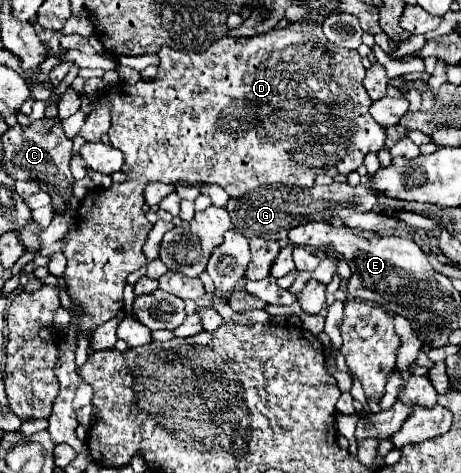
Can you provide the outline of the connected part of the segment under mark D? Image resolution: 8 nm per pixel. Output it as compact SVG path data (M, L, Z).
M311 20L309 22L295 22L287 28L275 28L273 32L269 34L261 34L261 36L251 36L251 38L221 38L219 42L215 42L213 46L209 46L205 52L183 52L183 50L173 50L169 46L161 46L161 50L157 52L161 64L159 64L159 72L157 72L157 78L149 80L149 82L143 82L139 80L137 84L119 84L115 86L111 92L105 94L105 98L109 100L111 104L111 128L109 128L109 144L115 146L117 150L123 152L123 158L125 158L125 164L123 164L123 172L127 174L127 180L123 184L111 184L107 190L93 190L89 192L81 204L79 204L79 210L77 210L77 230L69 232L67 234L67 244L65 244L65 258L67 258L67 268L65 268L65 282L67 282L67 294L69 294L69 300L73 304L73 318L71 322L59 330L59 340L61 340L61 358L57 360L57 366L53 368L55 374L57 374L57 380L61 384L59 388L59 394L53 402L53 412L49 416L49 434L53 438L55 444L69 444L75 452L83 452L85 450L85 444L75 436L75 428L77 428L77 410L85 404L91 404L91 398L93 398L93 390L87 382L83 382L83 378L75 372L77 364L75 364L75 348L77 348L77 334L79 332L85 332L85 334L93 334L97 326L101 326L103 322L111 320L117 316L117 312L121 310L123 306L123 286L125 286L125 280L131 272L139 270L143 264L145 264L145 256L141 252L141 246L145 244L147 240L147 234L149 230L153 228L153 224L145 218L145 212L141 212L141 206L145 204L145 198L143 198L143 190L145 190L145 184L149 180L161 180L165 184L177 184L177 182L189 182L189 184L207 184L207 182L213 182L213 184L219 184L221 188L227 190L227 194L231 198L239 198L243 196L247 190L251 188L257 188L257 186L265 186L265 184L297 184L301 188L311 188L313 186L313 180L317 174L329 174L329 176L335 176L335 174L349 174L349 172L355 172L361 164L363 164L363 158L365 154L369 152L379 152L385 144L385 130L373 120L373 116L369 114L369 106L371 106L371 98L363 86L363 78L365 78L365 68L361 64L361 56L357 54L357 50L347 50L347 48L341 48L341 46L335 46L331 44L323 30L319 26L315 26Z

